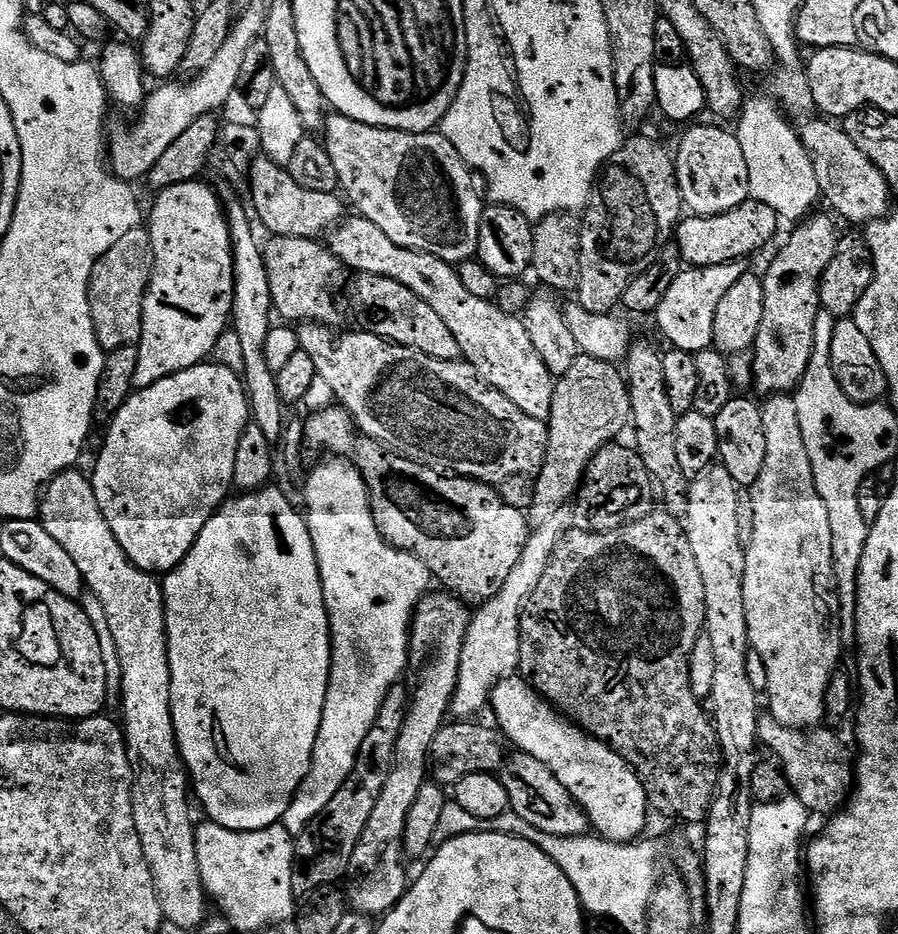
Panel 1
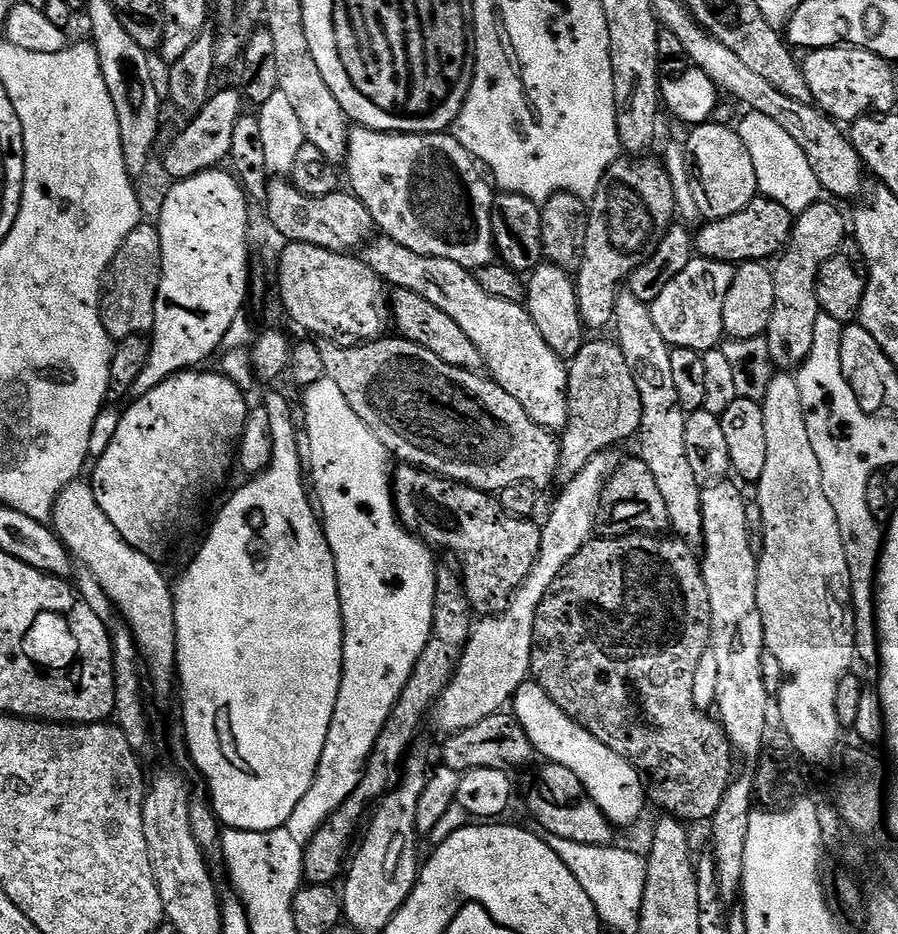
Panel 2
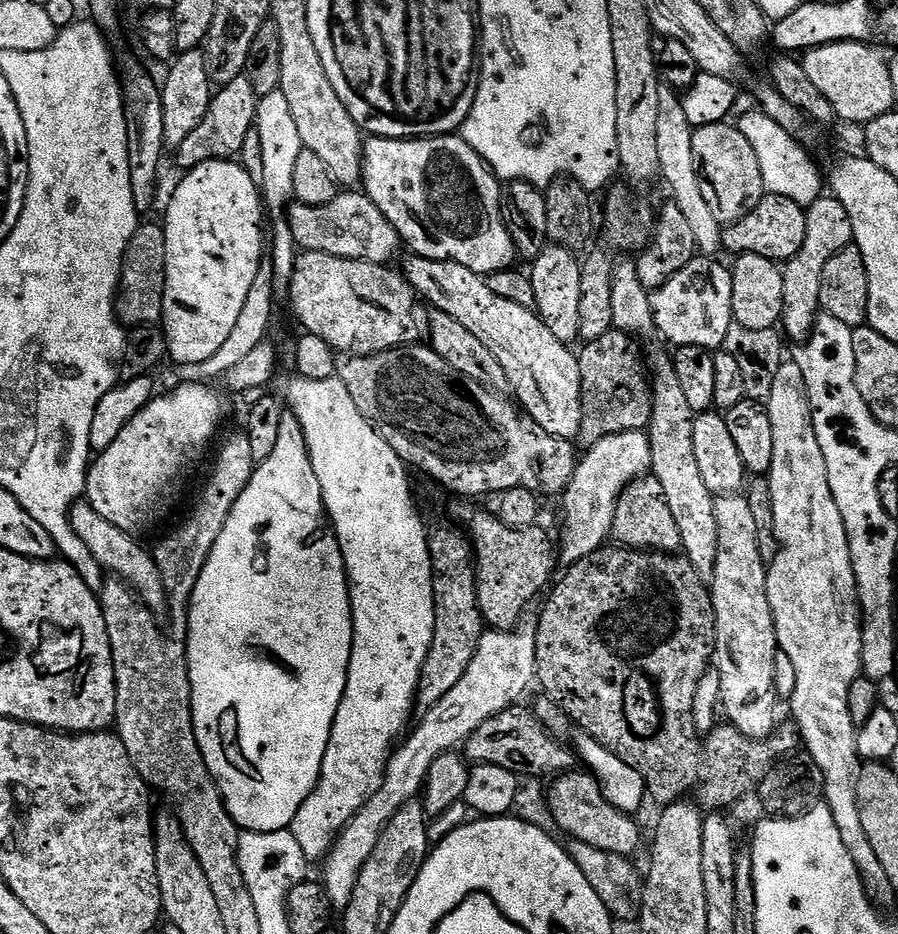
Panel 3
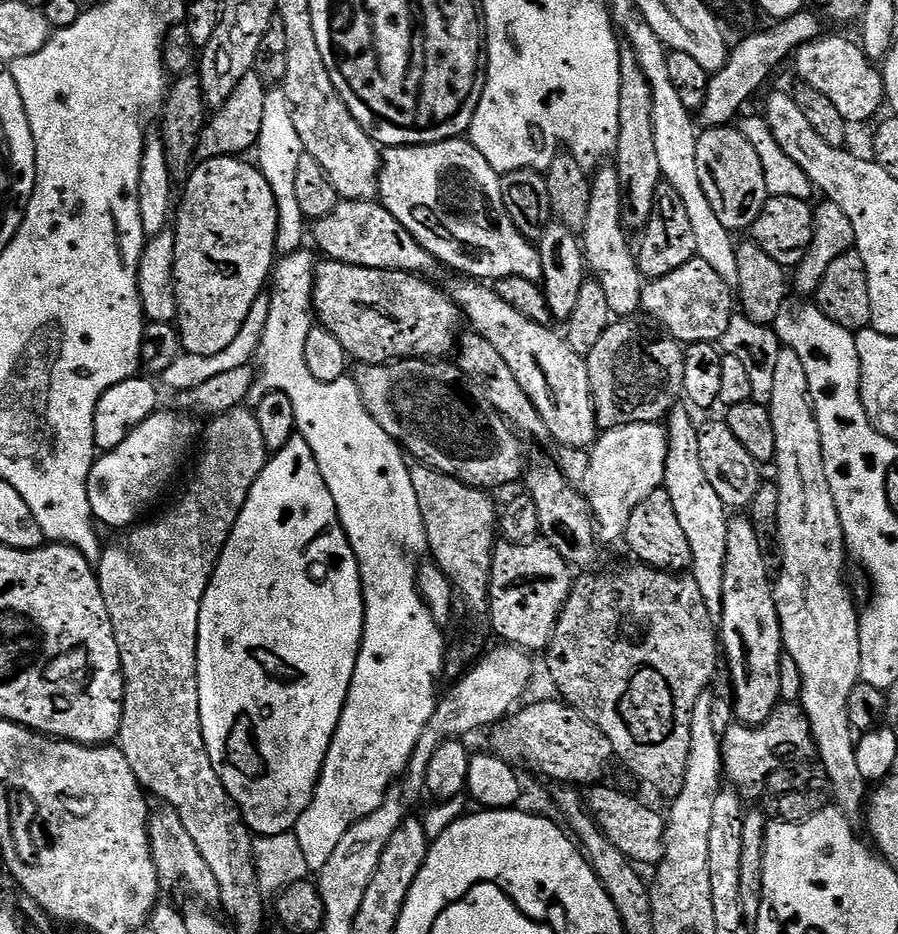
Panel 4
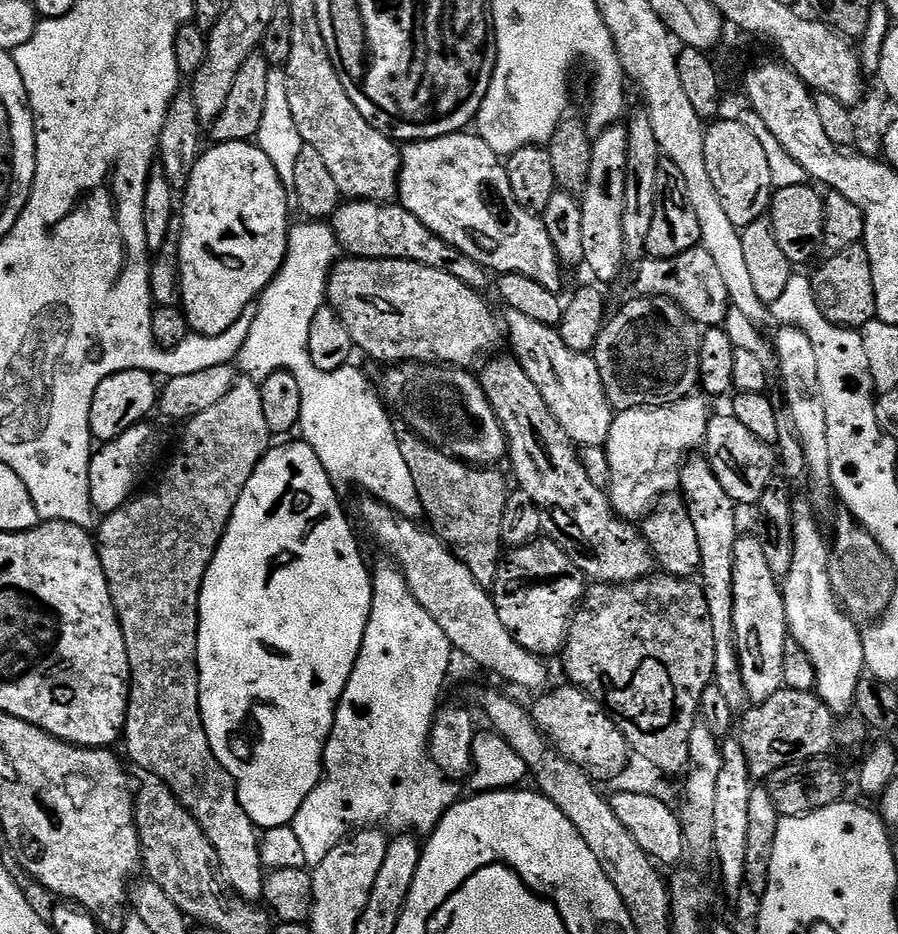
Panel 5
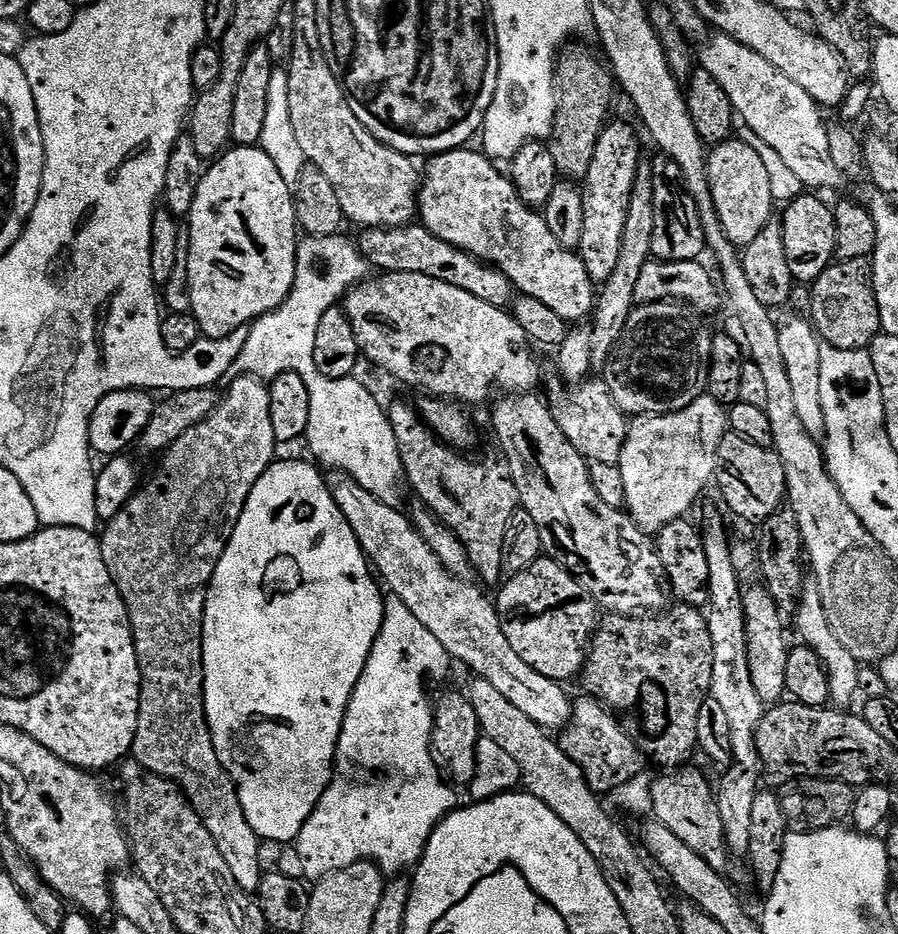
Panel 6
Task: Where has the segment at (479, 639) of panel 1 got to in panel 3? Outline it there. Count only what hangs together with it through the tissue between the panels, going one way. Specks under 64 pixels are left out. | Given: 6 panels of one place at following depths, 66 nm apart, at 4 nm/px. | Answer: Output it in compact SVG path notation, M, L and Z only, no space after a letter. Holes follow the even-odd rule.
M643 431L619 432L589 445L579 459L574 475L562 494L568 528L559 549L558 558L563 565L577 564L590 553L603 547L611 537L617 498L626 485L640 479L652 467L650 442ZM535 621L527 622L506 632L493 629L485 631L470 666L458 684L431 710L421 715L420 724L408 740L392 752L381 788L342 829L326 856L322 883L333 909L343 910L349 904L358 874L373 853L382 830L402 805L411 803L423 791L424 780L435 758L442 752L459 747L482 722L517 703L517 699L533 684L537 664L537 626Z

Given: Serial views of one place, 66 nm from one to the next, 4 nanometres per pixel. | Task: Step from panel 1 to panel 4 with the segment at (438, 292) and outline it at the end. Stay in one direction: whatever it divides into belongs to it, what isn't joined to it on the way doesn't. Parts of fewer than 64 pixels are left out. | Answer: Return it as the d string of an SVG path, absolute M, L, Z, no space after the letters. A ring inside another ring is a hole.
M452 278L446 291L457 308L470 323L471 331L477 332L502 354L510 365L518 386L526 390L526 398L534 402L534 410L542 414L549 437L564 448L591 449L598 439L596 411L590 390L588 361L580 356L567 339L547 324L539 324L524 317L510 302L503 301L495 287L471 278Z

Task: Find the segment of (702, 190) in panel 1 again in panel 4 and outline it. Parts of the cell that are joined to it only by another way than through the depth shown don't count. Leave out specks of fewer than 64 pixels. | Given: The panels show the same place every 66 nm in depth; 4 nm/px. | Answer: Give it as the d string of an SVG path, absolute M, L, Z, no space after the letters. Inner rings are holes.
M739 127L704 128L696 137L696 157L702 190L706 190L706 198L710 198L714 214L718 214L718 222L733 234L739 234L743 228L744 231L751 229L769 198L766 174L762 174L762 161L754 146L746 142Z

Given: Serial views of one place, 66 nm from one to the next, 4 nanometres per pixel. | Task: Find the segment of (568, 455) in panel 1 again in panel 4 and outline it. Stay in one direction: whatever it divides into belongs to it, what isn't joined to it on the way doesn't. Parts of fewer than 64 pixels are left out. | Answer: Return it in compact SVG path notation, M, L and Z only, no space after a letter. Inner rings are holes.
M620 318L609 324L606 334L587 354L590 390L596 411L596 423L601 429L617 428L623 424L659 424L684 396L684 379L688 373L685 345L667 334L640 336L637 321Z

